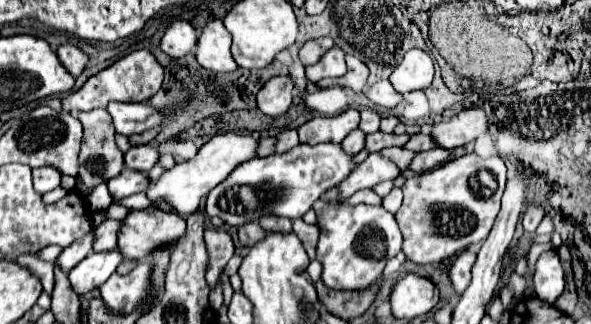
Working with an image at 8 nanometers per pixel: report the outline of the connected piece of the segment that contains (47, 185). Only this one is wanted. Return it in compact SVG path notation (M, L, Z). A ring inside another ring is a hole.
M37 167L37 169L33 169L33 187L41 195L47 193L47 191L53 191L55 187L59 187L59 181L61 181L61 175L53 167Z

